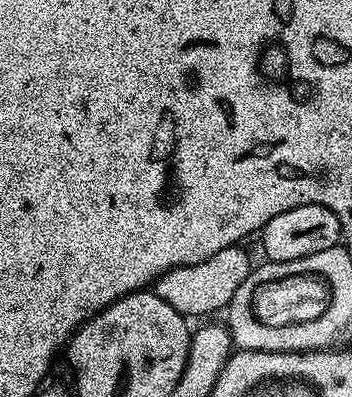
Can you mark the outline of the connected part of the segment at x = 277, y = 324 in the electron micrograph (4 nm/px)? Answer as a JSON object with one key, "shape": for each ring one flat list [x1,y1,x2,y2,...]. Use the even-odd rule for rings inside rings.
{"shape":[[289,272,289,278,273,276,273,283,268,280,257,280,257,289,249,292,251,304,249,316,253,316,253,324,257,328,273,328,273,332,285,332,285,328,305,328,305,324,317,324,317,320,325,320,329,316,329,308,333,308,333,280,325,276,325,272]]}

